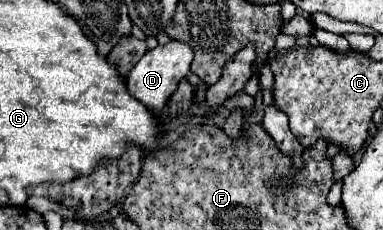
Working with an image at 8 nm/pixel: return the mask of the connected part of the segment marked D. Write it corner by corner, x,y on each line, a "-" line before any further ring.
171,41
171,43
163,45
163,47
155,47
155,49
147,51
141,57
141,61
131,69
131,73
127,77
127,91
137,101
141,101
155,117
159,117
161,111
163,111
163,107
165,107
165,103
175,93
179,81
183,77
187,77
191,59
193,59
191,47
185,45
185,43
181,43
181,41

